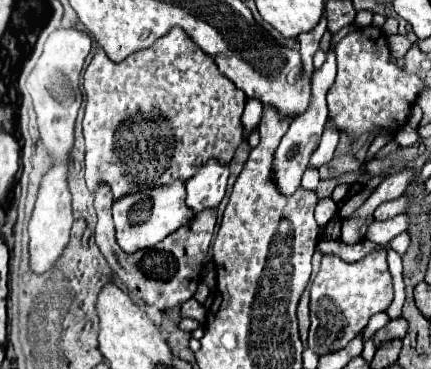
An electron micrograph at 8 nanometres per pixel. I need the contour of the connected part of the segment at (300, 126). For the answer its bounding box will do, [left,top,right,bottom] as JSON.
[273,50,337,196]

